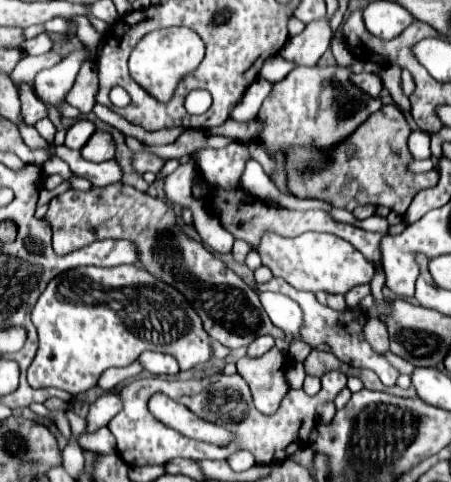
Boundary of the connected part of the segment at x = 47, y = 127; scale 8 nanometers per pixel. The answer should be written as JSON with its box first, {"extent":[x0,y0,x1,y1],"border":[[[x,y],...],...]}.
{"extent":[35,119,55,143],"border":[[[49,119],[37,121],[37,123],[35,123],[35,129],[37,129],[49,143],[53,143],[53,137],[55,137],[55,125],[53,125]]]}

